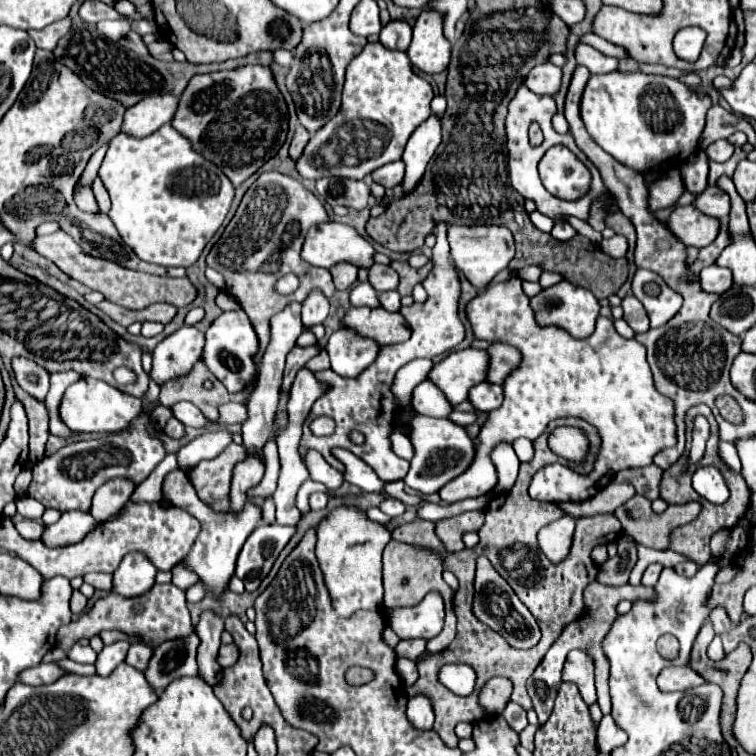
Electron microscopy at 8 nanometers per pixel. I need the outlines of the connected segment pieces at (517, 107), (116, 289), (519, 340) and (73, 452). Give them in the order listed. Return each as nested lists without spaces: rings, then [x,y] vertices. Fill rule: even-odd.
[[[520,86],[518,92],[516,92],[516,96],[510,100],[508,116],[506,116],[506,150],[508,150],[508,172],[510,172],[510,182],[512,182],[514,190],[516,190],[518,194],[522,194],[526,200],[532,200],[532,202],[536,204],[536,210],[542,212],[542,214],[548,214],[548,218],[554,218],[554,222],[566,220],[568,216],[576,216],[576,218],[580,218],[580,220],[588,220],[588,218],[590,218],[590,208],[592,208],[592,204],[594,204],[596,200],[600,200],[600,198],[608,198],[608,200],[606,200],[606,208],[612,210],[612,214],[616,214],[616,204],[614,204],[614,200],[612,200],[612,194],[610,194],[608,188],[604,186],[598,168],[596,168],[576,146],[571,134],[556,134],[556,132],[552,130],[550,120],[552,120],[554,114],[556,114],[556,104],[554,104],[554,100],[552,100],[550,96],[534,94],[534,92],[530,92],[526,86]],[[532,120],[536,120],[536,122],[540,124],[542,132],[544,132],[544,142],[542,142],[540,146],[530,146],[530,142],[528,142],[528,126],[530,126]],[[554,144],[564,144],[566,148],[570,148],[570,150],[588,166],[588,170],[592,172],[592,188],[590,188],[590,192],[588,192],[582,200],[576,200],[576,202],[558,200],[558,198],[550,196],[550,194],[546,192],[546,188],[542,186],[542,182],[540,182],[540,178],[538,178],[536,166],[538,166],[538,160],[544,156],[544,152],[546,152],[550,146],[554,146]]]
[[[62,230],[49,235],[38,236],[32,245],[37,253],[54,262],[66,275],[86,284],[92,290],[102,292],[108,302],[114,302],[114,304],[120,304],[120,306],[126,306],[132,310],[142,310],[142,308],[156,304],[156,302],[166,302],[166,304],[172,304],[176,308],[182,308],[182,306],[188,306],[196,298],[196,288],[190,284],[188,278],[152,276],[152,274],[134,272],[134,270],[116,266],[108,260],[90,258],[90,256],[82,254],[80,245],[76,244],[72,237]]]
[[[518,276],[472,298],[466,304],[466,318],[478,340],[514,346],[520,350],[522,362],[502,384],[504,404],[490,412],[480,428],[478,440],[474,442],[474,462],[438,492],[444,502],[452,504],[488,494],[496,486],[496,468],[490,452],[500,442],[512,444],[516,438],[534,442],[556,418],[574,416],[586,420],[596,426],[602,444],[590,474],[578,474],[564,464],[542,466],[528,489],[530,497],[539,501],[582,502],[592,498],[608,486],[618,470],[648,466],[658,450],[676,444],[674,404],[654,388],[646,348],[636,340],[622,338],[614,330],[612,320],[600,316],[594,334],[584,340],[576,340],[556,326],[540,328],[534,322],[534,312],[528,304],[528,296],[522,292]]]
[[[142,412],[138,414],[138,418],[134,418],[134,422],[130,422],[130,426],[122,428],[122,432],[66,444],[52,456],[46,456],[42,464],[36,466],[36,470],[40,468],[40,476],[32,478],[28,494],[42,502],[46,508],[56,508],[60,512],[68,510],[88,512],[90,498],[104,482],[122,476],[132,480],[134,484],[140,484],[158,466],[158,462],[164,460],[166,450],[158,434],[160,428],[148,414]]]

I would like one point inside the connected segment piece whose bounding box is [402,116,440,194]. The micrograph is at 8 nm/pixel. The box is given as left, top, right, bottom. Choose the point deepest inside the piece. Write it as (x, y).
(423, 143)

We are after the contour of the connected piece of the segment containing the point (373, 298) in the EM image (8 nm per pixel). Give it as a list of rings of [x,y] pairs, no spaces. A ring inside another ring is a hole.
[[[362,282],[362,284],[356,284],[352,290],[350,290],[350,304],[352,306],[370,306],[370,308],[378,308],[378,292],[368,284],[368,282]]]

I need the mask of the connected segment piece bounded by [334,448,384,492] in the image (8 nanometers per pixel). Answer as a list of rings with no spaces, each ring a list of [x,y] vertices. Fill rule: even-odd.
[[[336,448],[334,456],[346,466],[346,470],[344,470],[346,482],[358,486],[364,492],[382,492],[384,490],[384,482],[380,482],[378,474],[374,474],[358,456],[350,454],[350,450]]]

